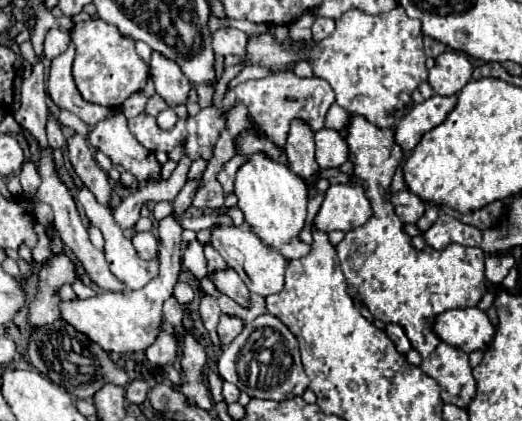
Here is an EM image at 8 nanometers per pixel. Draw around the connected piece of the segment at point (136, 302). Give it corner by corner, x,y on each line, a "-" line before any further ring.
186,182
186,186
180,190
180,194
172,200
174,216
166,216
158,220
158,234
160,234
160,274
148,282
140,290
130,290
126,294
116,294
116,292
100,292
92,298
80,300
62,300
60,302
60,316
80,330
84,336
88,336
92,342
100,344
106,352
118,352
118,354
136,354
146,350
154,338
158,336
160,330
160,320
162,320
162,304
172,296
174,284
178,282
180,274
180,252
182,252
182,226
178,218
184,216
184,212
190,208
192,198
196,194
196,188
200,182

